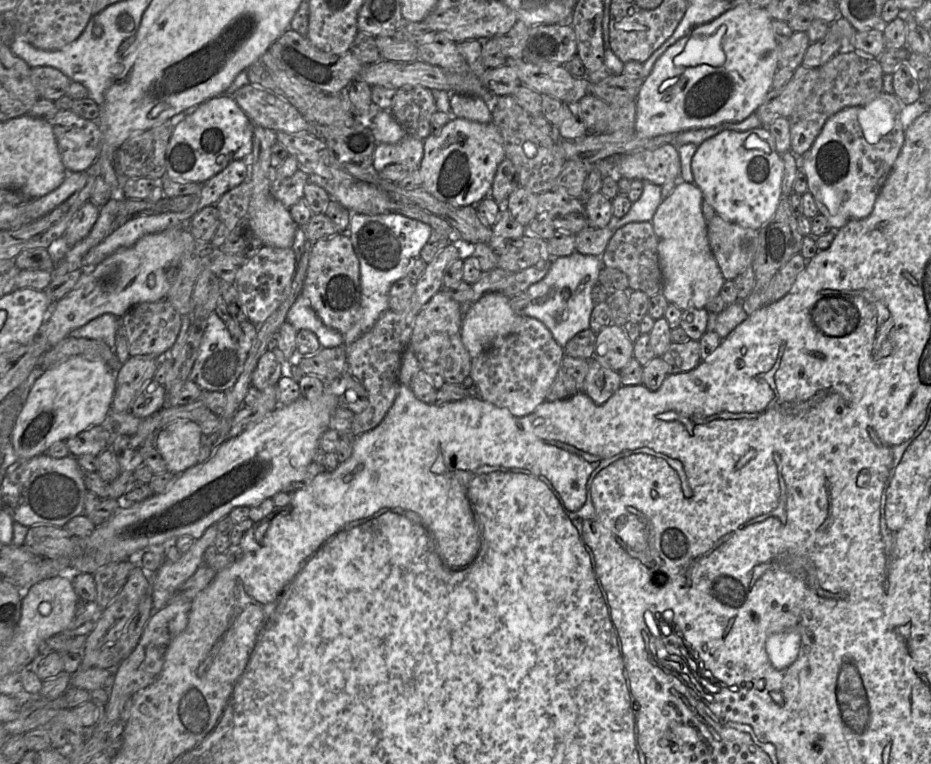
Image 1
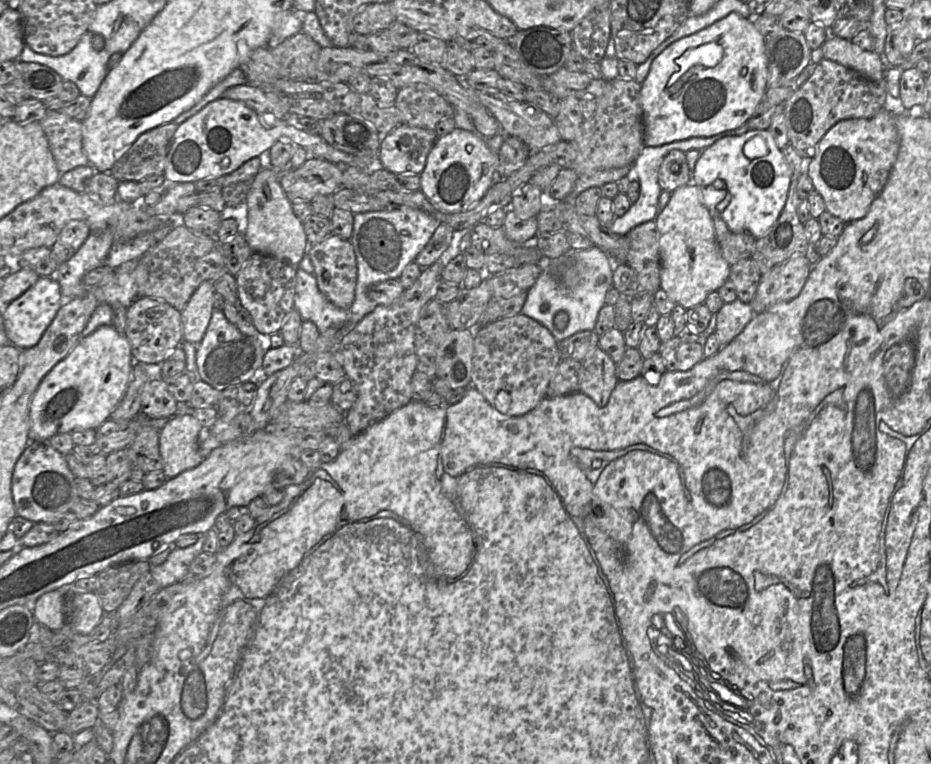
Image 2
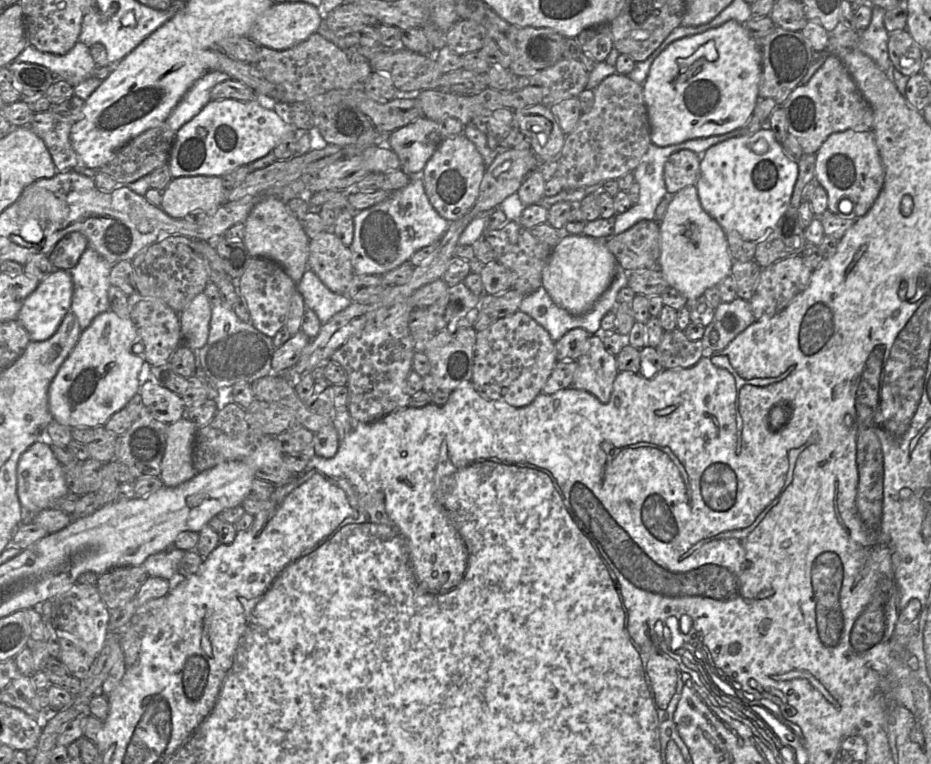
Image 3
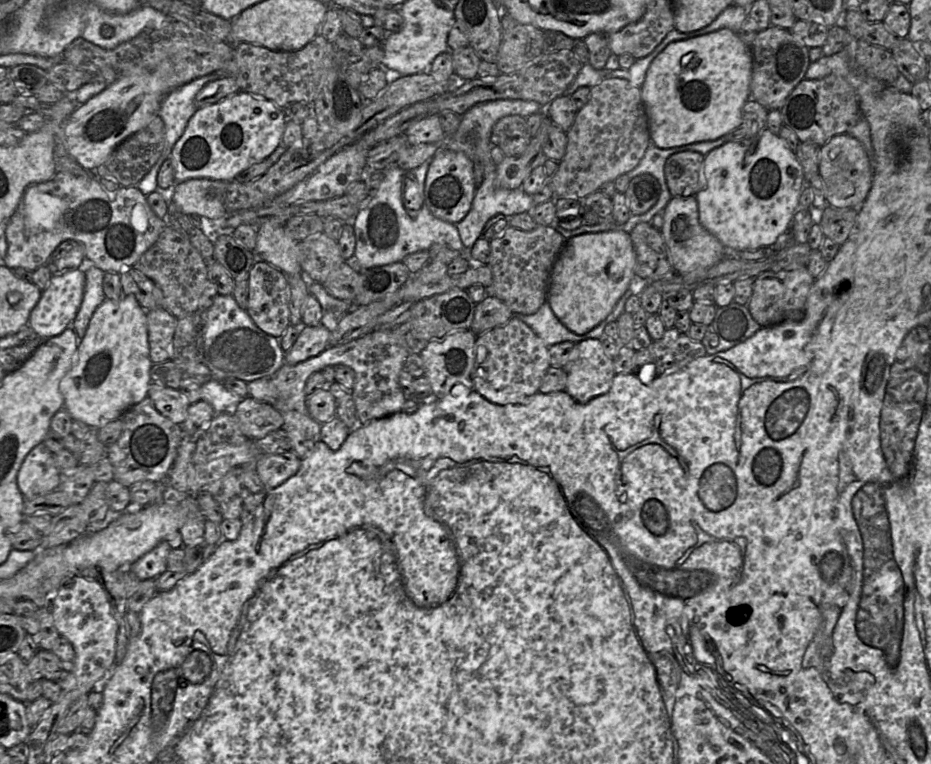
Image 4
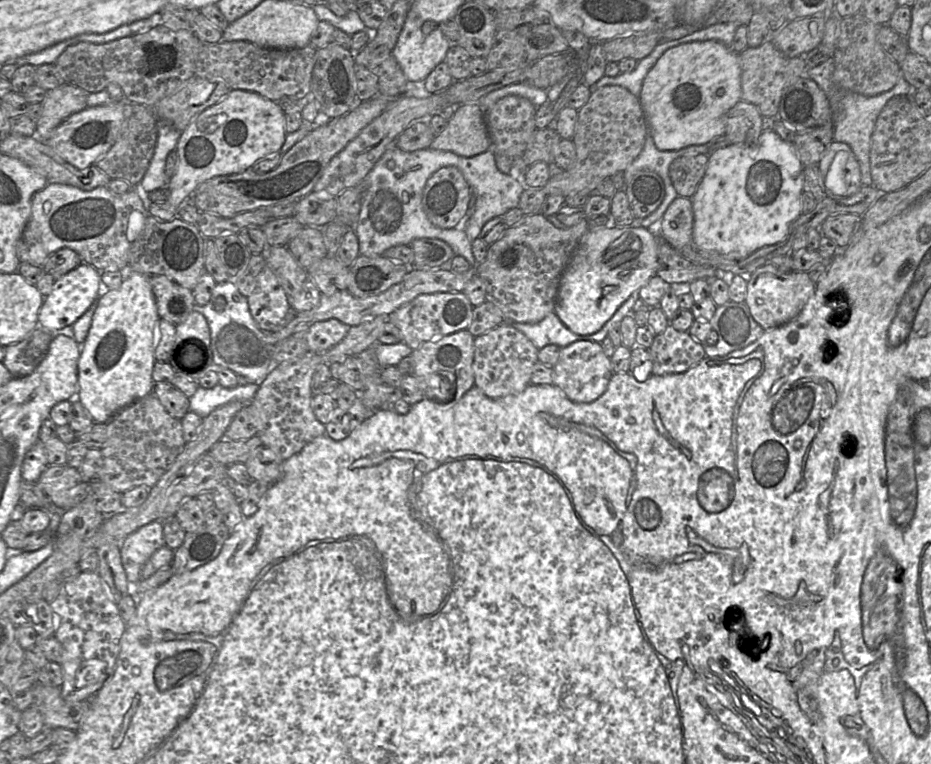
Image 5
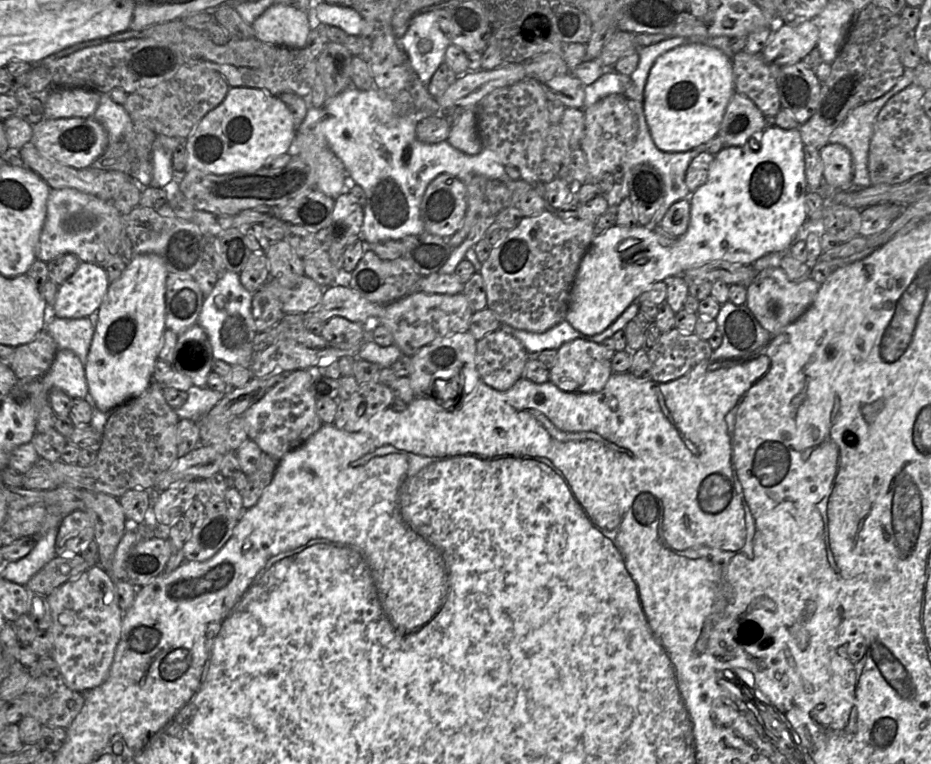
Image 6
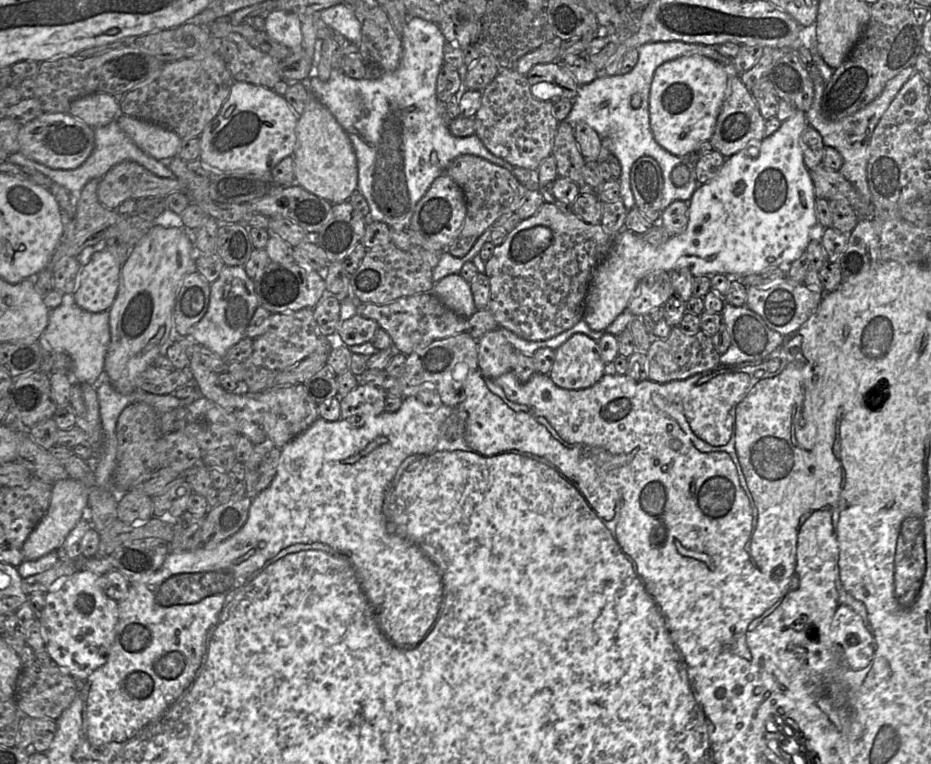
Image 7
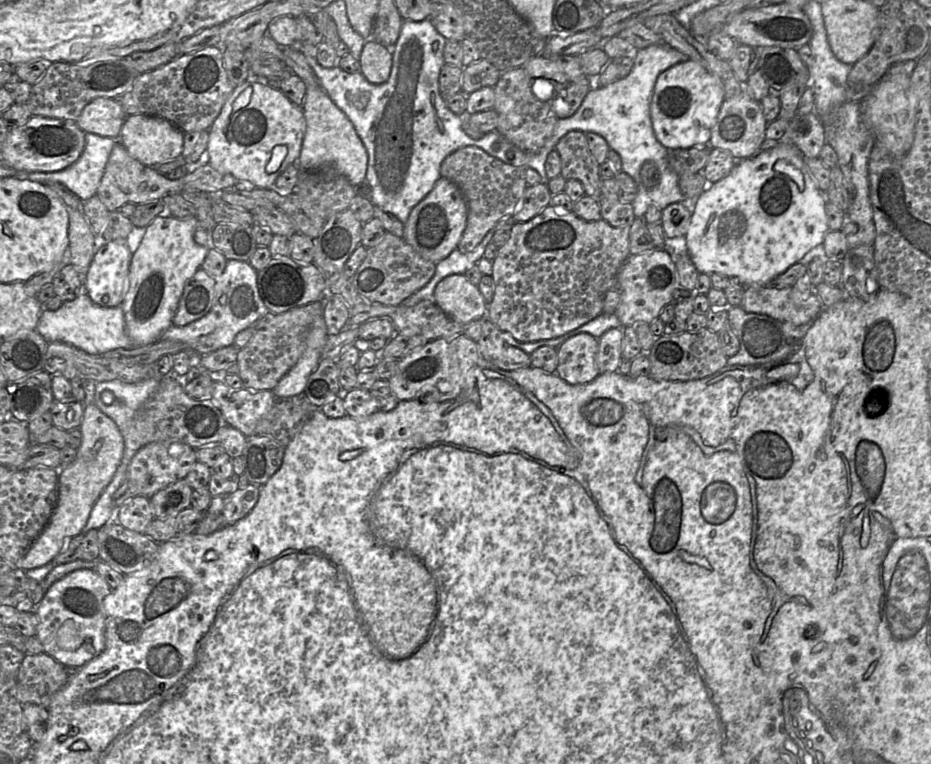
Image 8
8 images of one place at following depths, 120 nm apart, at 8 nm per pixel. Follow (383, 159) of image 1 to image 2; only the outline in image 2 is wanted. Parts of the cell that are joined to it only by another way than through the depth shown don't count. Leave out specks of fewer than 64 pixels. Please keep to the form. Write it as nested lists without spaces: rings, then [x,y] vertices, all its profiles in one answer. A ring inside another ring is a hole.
[[[400,124],[380,143],[378,164],[394,174],[420,175],[438,138],[435,130]]]

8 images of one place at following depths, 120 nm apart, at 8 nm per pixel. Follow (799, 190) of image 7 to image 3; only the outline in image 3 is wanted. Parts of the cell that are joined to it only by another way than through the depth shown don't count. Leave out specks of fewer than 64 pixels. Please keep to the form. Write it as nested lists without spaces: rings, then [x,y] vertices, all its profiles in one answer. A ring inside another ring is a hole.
[[[763,125],[751,135],[729,138],[700,155],[700,175],[695,186],[703,210],[717,221],[726,235],[758,242],[777,225],[787,210],[797,176],[798,164],[785,155],[772,130]],[[563,232],[562,239],[552,249],[543,268],[542,286],[556,305],[572,315],[579,316],[590,311],[615,278],[618,261],[604,240]]]

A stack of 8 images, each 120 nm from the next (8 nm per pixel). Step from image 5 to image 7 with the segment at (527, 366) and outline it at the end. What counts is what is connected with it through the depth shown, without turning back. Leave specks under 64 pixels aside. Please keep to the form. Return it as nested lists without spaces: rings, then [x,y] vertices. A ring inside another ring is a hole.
[[[497,328],[478,340],[478,366],[488,378],[497,378],[512,371],[512,355],[517,352]]]

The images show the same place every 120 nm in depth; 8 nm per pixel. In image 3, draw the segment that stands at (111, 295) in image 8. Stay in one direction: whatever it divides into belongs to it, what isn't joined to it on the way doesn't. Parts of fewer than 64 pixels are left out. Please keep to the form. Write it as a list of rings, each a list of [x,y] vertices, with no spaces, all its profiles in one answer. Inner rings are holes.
[[[54,269],[24,300],[16,320],[28,332],[31,341],[47,340],[71,311],[72,296],[69,271]]]

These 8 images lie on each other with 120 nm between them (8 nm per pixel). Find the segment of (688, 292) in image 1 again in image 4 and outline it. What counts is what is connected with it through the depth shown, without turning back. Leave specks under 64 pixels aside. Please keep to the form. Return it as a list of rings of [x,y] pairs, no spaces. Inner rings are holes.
[[[695,196],[672,197],[663,210],[663,218],[660,232],[667,248],[668,261],[677,274],[687,274],[697,268],[710,268],[725,257],[725,247],[699,221]]]

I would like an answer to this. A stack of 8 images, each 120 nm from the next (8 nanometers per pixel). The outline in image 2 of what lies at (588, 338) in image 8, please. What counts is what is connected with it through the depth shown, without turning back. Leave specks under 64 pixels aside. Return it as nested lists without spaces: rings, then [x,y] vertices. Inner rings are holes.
[[[600,347],[582,361],[579,392],[597,406],[607,405],[618,382],[617,364]]]

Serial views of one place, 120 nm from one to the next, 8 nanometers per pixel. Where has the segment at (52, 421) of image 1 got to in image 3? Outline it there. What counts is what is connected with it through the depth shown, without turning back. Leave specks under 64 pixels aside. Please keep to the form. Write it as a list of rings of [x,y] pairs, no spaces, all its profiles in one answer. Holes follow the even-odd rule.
[[[110,309],[98,314],[91,324],[81,331],[77,344],[49,385],[48,404],[53,419],[69,427],[104,426],[115,412],[139,393],[139,373],[144,360],[132,350],[136,339],[136,328],[129,317],[121,318]]]

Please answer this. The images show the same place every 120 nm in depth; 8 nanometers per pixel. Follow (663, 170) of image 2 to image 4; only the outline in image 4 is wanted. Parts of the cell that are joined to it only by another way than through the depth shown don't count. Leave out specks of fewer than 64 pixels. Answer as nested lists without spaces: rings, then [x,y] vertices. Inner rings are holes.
[[[695,151],[679,152],[668,157],[664,174],[672,197],[695,196],[702,188],[704,157]]]

